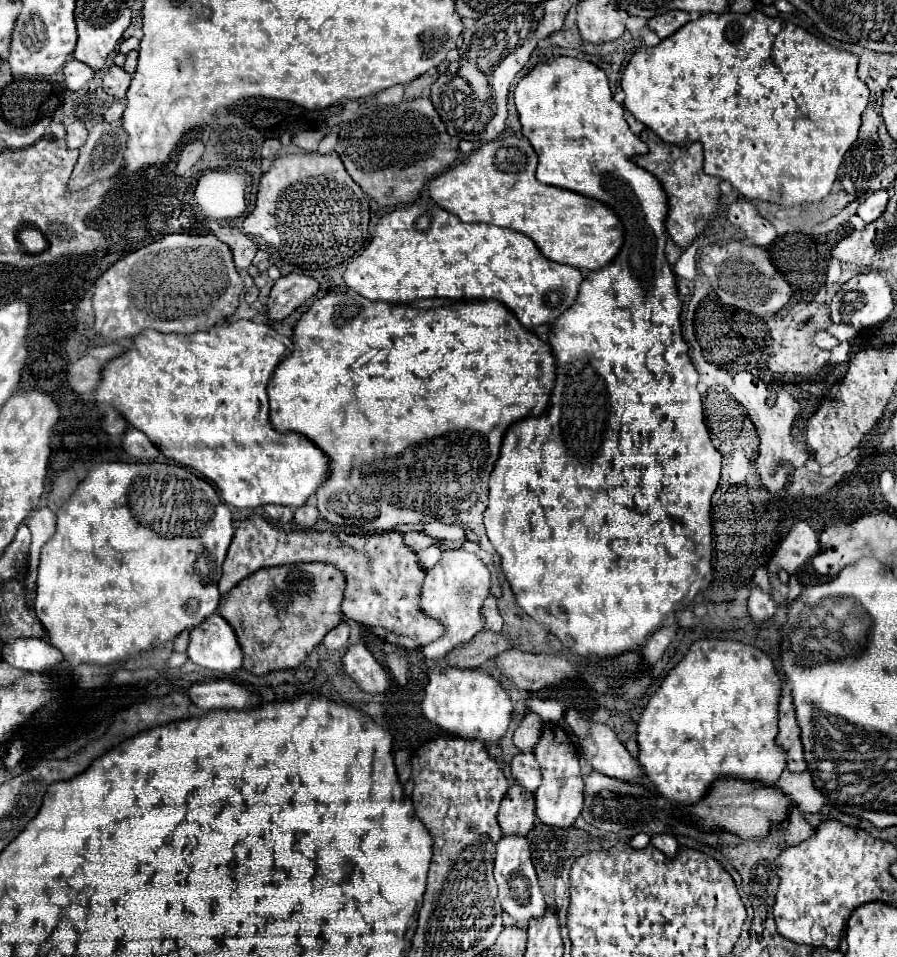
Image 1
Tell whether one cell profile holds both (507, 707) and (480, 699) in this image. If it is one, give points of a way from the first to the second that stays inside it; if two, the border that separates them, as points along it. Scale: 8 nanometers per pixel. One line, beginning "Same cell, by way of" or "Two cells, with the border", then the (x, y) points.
Same cell, by way of (494, 710)

